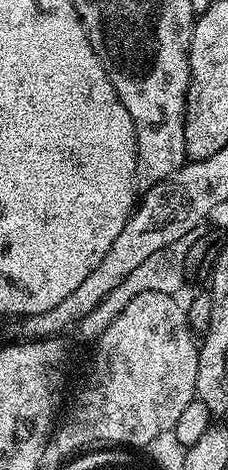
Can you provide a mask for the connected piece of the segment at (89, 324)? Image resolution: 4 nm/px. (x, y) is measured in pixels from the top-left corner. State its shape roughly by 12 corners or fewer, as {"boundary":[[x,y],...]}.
{"boundary":[[193,228],[133,268],[77,324],[96,341],[142,292],[180,293],[185,256],[206,237]]}

